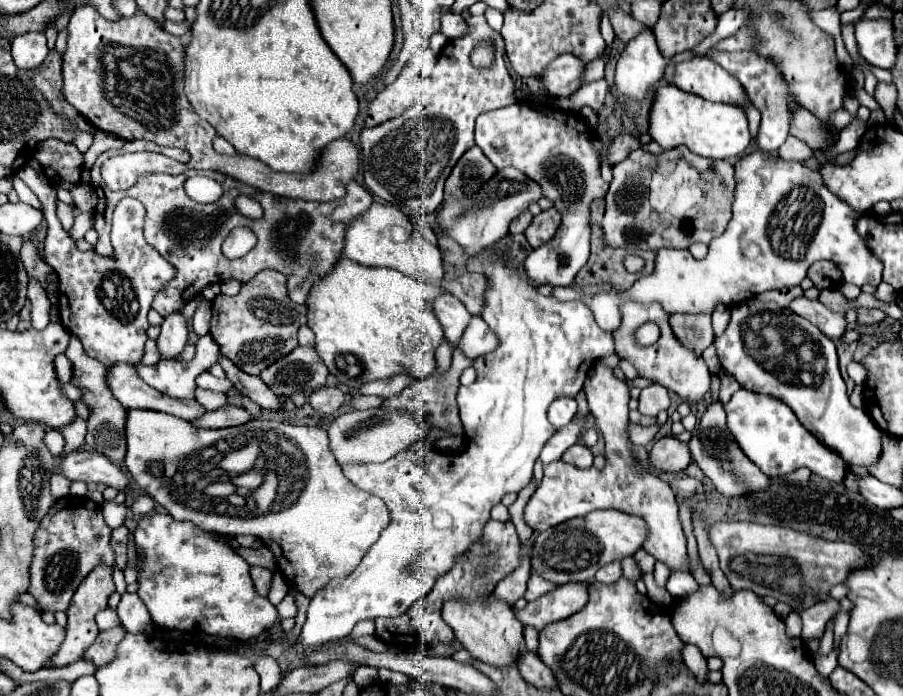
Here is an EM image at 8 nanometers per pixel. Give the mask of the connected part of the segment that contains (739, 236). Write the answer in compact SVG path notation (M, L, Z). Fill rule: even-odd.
M754 151L750 155L744 155L736 161L736 191L734 191L734 205L732 205L732 219L726 227L726 231L712 239L706 259L696 261L692 259L690 251L684 249L658 249L656 267L654 273L648 277L640 277L628 291L614 293L614 291L600 291L598 295L586 299L580 297L580 293L574 287L554 287L552 297L556 301L582 301L588 305L594 313L596 323L604 331L618 329L622 315L620 315L620 303L622 301L638 301L638 303L660 303L662 309L666 309L668 315L674 313L712 313L716 305L738 305L742 301L748 301L756 297L758 293L770 291L770 289L782 289L790 285L800 285L800 281L806 277L808 267L818 261L826 259L838 265L842 269L842 279L848 283L854 283L858 287L862 285L880 285L882 281L882 263L870 253L870 247L862 237L858 237L856 221L860 217L858 211L850 209L846 201L840 197L834 197L822 181L820 173L810 171L804 163L798 161L784 161L782 157L774 153L762 153ZM810 219L820 219L818 229L814 229L814 235L810 239Z

